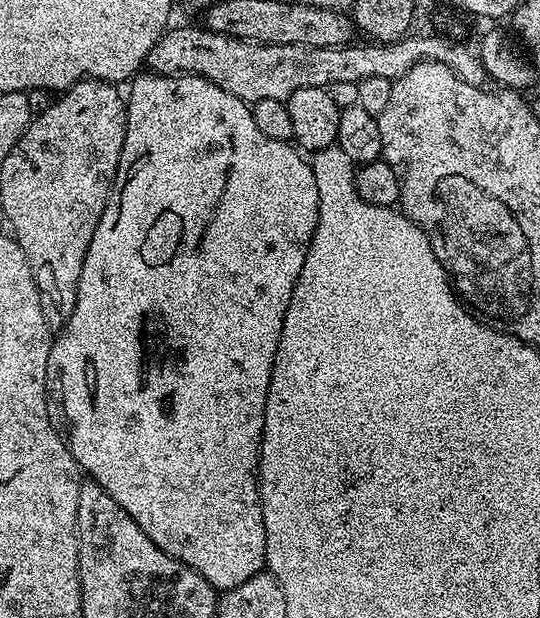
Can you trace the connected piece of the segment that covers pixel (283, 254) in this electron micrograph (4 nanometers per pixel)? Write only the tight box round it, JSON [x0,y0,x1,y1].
[46,71,318,589]

